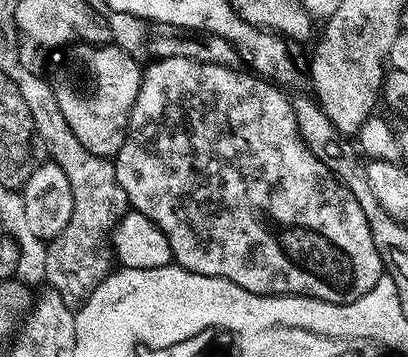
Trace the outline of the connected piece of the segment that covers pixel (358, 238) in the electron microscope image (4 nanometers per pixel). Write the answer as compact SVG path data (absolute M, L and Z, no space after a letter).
M168 57L145 64L140 93L132 105L128 121L126 140L112 159L116 181L120 181L120 189L124 189L127 204L148 217L148 221L155 223L160 233L168 237L173 262L186 271L227 279L240 285L240 289L248 289L257 295L307 295L329 303L351 303L364 297L364 293L373 289L384 273L381 257L376 253L372 232L364 217L364 209L360 209L356 197L348 193L345 185L306 146L298 133L296 113L290 99L282 92L285 90L249 70L233 71L225 67L224 63L201 63L199 59Z

